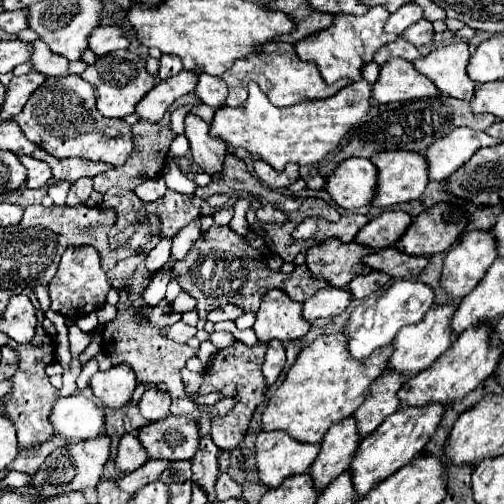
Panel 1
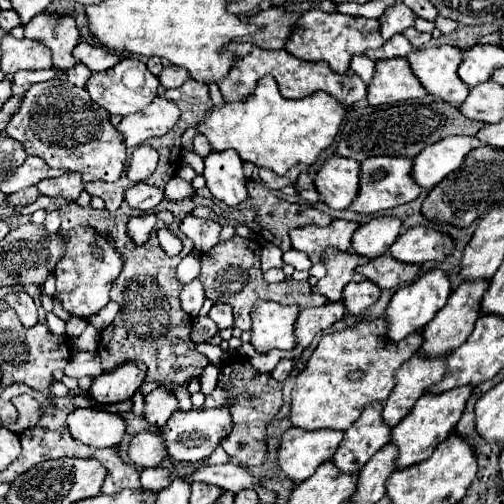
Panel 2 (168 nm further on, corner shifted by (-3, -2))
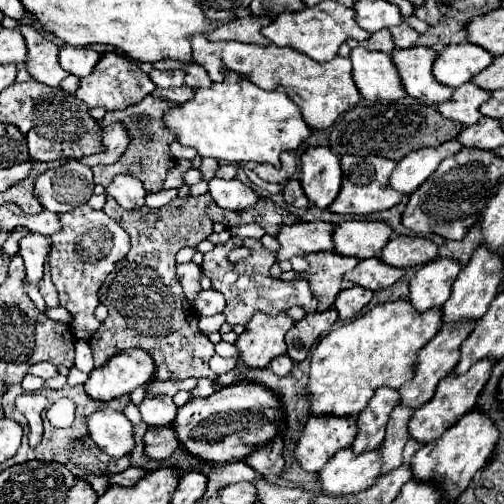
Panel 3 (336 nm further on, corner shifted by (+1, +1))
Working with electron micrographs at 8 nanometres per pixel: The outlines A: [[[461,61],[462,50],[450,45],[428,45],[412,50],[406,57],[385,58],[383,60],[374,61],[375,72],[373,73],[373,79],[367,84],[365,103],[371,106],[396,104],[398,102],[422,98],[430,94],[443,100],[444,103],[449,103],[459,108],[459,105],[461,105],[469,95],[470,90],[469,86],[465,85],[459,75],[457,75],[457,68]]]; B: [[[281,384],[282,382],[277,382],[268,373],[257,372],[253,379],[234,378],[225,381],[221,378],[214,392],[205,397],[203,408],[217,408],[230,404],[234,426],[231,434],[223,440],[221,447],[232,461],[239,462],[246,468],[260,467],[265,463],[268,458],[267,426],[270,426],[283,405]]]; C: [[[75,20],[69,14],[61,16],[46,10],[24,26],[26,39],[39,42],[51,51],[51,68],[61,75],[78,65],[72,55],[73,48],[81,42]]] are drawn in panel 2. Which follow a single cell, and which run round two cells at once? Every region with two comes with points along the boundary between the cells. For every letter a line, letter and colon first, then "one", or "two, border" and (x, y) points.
A: two, border (406, 57), (412, 74), (428, 93)
B: one
C: one

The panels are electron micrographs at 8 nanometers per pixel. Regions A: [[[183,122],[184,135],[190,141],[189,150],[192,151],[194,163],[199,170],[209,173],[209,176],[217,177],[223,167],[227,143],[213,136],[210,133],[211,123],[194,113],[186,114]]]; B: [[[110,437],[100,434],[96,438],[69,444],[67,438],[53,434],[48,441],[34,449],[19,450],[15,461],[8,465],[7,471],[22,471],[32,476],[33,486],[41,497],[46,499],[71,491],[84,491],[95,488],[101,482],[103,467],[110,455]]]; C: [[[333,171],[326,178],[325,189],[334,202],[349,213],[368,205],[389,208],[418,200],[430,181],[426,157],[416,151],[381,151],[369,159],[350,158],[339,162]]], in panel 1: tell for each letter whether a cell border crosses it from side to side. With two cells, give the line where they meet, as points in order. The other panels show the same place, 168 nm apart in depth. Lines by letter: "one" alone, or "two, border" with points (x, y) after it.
A: one
B: two, border (68, 444), (56, 448), (33, 474)
C: two, border (369, 157), (378, 173), (378, 181), (371, 201), (372, 204)

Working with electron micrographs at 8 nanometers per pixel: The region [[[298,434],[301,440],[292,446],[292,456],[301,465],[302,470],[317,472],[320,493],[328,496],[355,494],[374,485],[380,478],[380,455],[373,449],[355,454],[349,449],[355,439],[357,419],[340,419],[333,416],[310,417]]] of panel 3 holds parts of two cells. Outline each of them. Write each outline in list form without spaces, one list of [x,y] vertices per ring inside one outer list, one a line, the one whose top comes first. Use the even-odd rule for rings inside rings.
[[[333,416],[310,417],[298,434],[301,440],[292,446],[292,456],[307,472],[319,472],[331,455],[351,446],[355,439],[357,419]]]
[[[349,448],[339,450],[317,472],[320,493],[338,496],[367,490],[380,478],[380,467],[378,450],[362,454],[355,454]]]

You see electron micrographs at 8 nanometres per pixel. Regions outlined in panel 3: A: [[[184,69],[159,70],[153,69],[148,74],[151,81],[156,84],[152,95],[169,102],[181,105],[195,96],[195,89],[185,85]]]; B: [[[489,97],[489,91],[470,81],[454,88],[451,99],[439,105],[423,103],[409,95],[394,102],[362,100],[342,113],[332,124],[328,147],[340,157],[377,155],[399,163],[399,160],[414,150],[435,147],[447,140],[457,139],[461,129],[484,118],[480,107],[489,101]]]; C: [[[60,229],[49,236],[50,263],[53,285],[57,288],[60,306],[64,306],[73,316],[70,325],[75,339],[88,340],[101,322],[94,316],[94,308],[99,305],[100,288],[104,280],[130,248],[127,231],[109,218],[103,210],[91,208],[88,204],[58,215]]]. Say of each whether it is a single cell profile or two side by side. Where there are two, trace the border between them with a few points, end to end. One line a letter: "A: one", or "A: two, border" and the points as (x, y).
A: two, border (184, 85), (170, 87), (156, 87)
B: two, border (436, 105), (436, 109), (442, 115), (456, 119), (464, 126)
C: one

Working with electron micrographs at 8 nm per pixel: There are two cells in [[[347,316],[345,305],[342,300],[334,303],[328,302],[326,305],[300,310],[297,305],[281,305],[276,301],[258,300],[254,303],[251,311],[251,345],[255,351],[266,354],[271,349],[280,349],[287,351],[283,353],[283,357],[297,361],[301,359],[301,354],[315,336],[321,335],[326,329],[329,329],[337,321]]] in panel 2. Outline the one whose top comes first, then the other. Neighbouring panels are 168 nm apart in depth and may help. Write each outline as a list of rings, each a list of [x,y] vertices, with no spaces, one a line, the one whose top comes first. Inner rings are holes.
[[[258,300],[251,311],[251,345],[266,354],[271,349],[291,351],[295,347],[294,326],[300,309],[276,301]]]
[[[342,300],[300,310],[294,326],[295,347],[283,353],[283,357],[289,357],[294,361],[301,359],[301,354],[309,347],[315,336],[324,333],[334,323],[341,321],[344,316],[347,316],[347,312]]]

